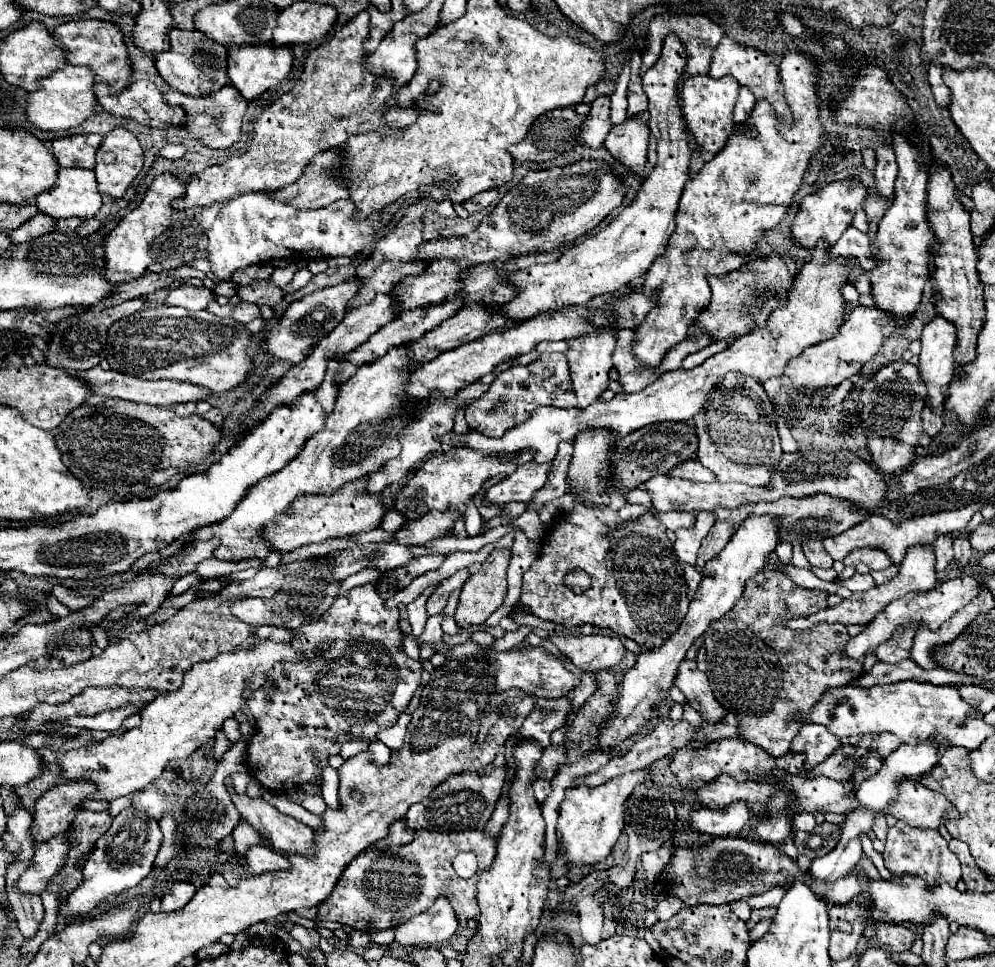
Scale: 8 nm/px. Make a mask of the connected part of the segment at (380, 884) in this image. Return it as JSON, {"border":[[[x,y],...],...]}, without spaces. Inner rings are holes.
{"border":[[[418,829],[414,841],[402,847],[376,847],[370,845],[342,871],[334,891],[326,901],[318,905],[316,921],[340,921],[352,929],[360,931],[380,931],[396,929],[410,917],[424,913],[438,897],[446,897],[454,907],[458,921],[474,919],[480,913],[476,901],[478,875],[490,869],[496,857],[496,839],[484,831],[428,831]],[[472,851],[478,857],[478,873],[470,879],[456,875],[452,859],[462,853]]]}

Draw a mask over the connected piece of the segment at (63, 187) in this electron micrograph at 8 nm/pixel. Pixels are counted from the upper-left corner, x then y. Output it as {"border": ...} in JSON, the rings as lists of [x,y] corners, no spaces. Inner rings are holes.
{"border":[[[58,169],[56,185],[36,197],[40,213],[54,219],[80,217],[90,219],[102,207],[102,197],[96,189],[96,177],[90,169]]]}

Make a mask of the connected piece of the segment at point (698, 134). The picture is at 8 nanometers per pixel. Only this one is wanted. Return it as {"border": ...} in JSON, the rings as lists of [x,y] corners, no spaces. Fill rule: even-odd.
{"border":[[[694,75],[688,77],[682,83],[682,115],[688,125],[688,131],[694,135],[696,143],[708,151],[708,153],[718,153],[724,145],[728,135],[738,133],[738,127],[732,119],[732,109],[738,97],[738,81],[734,77],[722,77],[722,79],[712,79],[710,75]]]}

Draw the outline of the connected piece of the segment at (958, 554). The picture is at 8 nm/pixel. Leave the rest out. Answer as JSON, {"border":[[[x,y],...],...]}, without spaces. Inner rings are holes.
{"border":[[[956,537],[956,539],[954,539],[954,559],[956,559],[960,571],[968,565],[970,557],[972,557],[972,547],[970,547],[970,543],[968,543],[968,537],[964,537],[964,539]]]}

